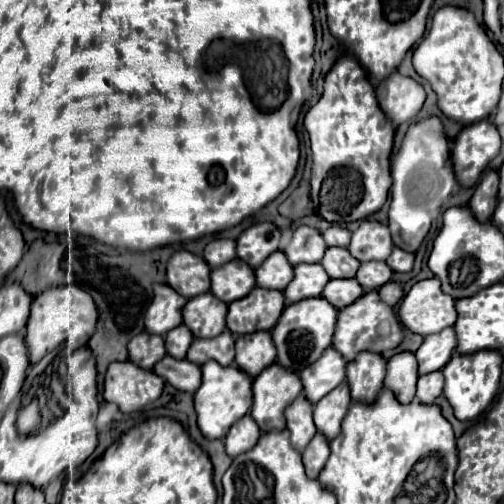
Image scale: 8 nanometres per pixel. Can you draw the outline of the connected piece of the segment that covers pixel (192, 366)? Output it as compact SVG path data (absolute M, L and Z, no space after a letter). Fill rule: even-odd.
M165 355L153 371L157 375L163 375L165 381L169 381L175 389L195 393L195 387L201 383L201 367L197 363L191 363L189 359L175 359L171 355Z

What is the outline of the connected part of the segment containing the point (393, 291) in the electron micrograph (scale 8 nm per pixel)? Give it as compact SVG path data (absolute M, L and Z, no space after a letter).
M389 281L389 283L385 283L385 285L381 285L379 289L377 289L377 293L379 293L379 297L381 297L381 301L383 303L387 303L387 305L397 305L399 303L399 299L403 297L403 289L401 289L401 285L399 283L395 283L395 281Z

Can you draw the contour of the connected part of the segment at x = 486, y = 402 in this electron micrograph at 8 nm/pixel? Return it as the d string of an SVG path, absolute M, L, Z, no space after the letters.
M475 351L471 355L455 353L441 369L441 373L445 377L443 395L453 405L457 419L473 421L487 411L487 407L493 403L497 395L501 379L501 353L499 351Z

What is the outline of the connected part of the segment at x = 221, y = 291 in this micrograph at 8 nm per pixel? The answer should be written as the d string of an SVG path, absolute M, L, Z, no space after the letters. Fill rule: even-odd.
M239 257L211 271L211 293L223 299L225 303L241 299L253 287L255 287L255 273Z

